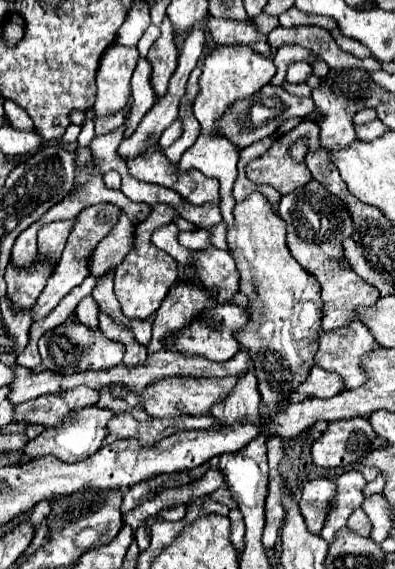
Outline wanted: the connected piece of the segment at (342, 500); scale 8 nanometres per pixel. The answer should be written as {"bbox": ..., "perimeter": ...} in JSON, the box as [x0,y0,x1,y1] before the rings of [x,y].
{"bbox":[320,470,366,542],"perimeter":[[[350,470],[350,472],[344,472],[342,476],[336,476],[334,484],[336,484],[336,494],[330,504],[324,528],[320,532],[320,536],[326,542],[334,540],[334,534],[346,526],[350,514],[356,508],[360,508],[360,504],[364,502],[362,488],[366,486],[366,480],[358,470]]]}

